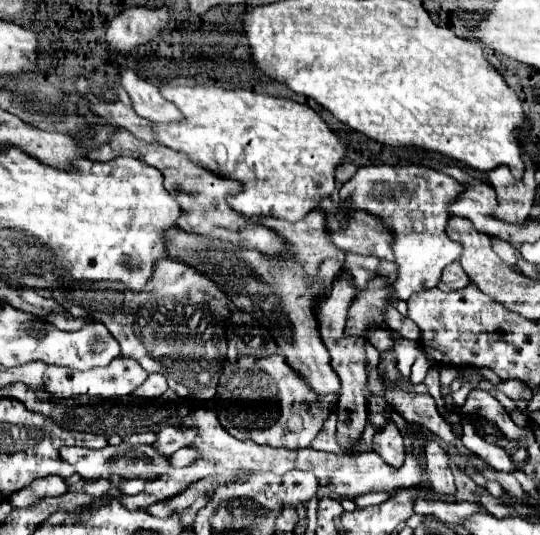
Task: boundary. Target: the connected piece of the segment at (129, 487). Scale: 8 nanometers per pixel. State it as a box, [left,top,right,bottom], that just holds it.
[115,478,146,495]

